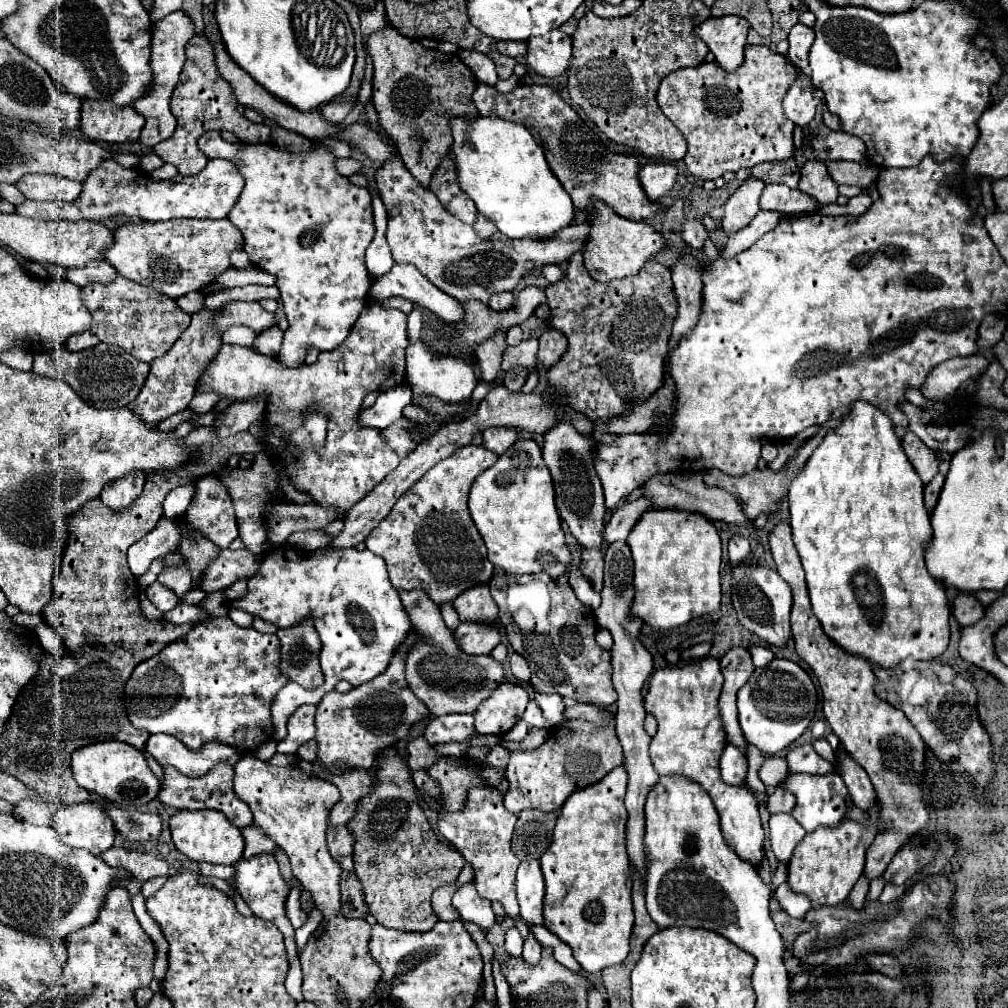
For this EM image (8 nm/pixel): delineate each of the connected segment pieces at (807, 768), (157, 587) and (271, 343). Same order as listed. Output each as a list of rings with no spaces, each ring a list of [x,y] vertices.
[[[803,744],[793,748],[787,754],[787,762],[789,762],[789,772],[797,774],[797,772],[809,772],[809,774],[829,774],[835,772],[835,766],[831,762],[827,762],[825,758],[821,758],[811,744]]]
[[[153,582],[153,584],[145,590],[145,594],[147,594],[147,598],[149,598],[161,612],[169,612],[169,610],[173,610],[173,608],[179,604],[177,596],[175,596],[167,586],[163,586],[161,582]]]
[[[273,326],[255,338],[251,348],[255,348],[259,354],[265,354],[265,356],[277,356],[281,348],[281,340],[283,340],[283,332],[277,326]]]

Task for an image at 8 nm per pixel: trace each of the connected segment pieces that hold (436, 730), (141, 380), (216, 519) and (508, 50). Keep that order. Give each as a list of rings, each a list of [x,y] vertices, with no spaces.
[[[447,714],[433,718],[431,724],[423,732],[429,744],[443,744],[451,740],[469,740],[469,746],[483,746],[483,744],[497,744],[497,736],[475,736],[473,716],[471,714]]]
[[[97,344],[81,352],[69,352],[67,348],[57,348],[51,352],[55,364],[59,366],[61,378],[93,408],[123,408],[133,402],[145,384],[149,364],[123,352],[119,346]]]
[[[213,474],[201,476],[197,480],[197,492],[195,492],[185,516],[181,516],[177,524],[181,526],[183,536],[187,536],[187,532],[191,528],[195,528],[195,530],[203,532],[203,536],[213,540],[219,548],[227,548],[239,536],[239,532],[237,532],[237,518],[233,514],[233,502],[231,502],[227,490],[219,484],[219,480]]]
[[[503,42],[503,52],[505,52],[507,56],[521,58],[523,52],[527,52],[527,44],[525,44],[525,42]]]

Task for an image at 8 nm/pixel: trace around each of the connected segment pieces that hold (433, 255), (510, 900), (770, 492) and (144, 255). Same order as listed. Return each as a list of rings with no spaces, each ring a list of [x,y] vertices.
[[[395,154],[391,160],[383,162],[383,166],[375,172],[375,186],[377,186],[377,192],[379,192],[385,208],[387,208],[387,216],[389,216],[385,238],[391,248],[393,260],[415,264],[419,268],[419,272],[423,272],[423,276],[427,276],[437,288],[441,288],[443,292],[447,292],[449,296],[453,296],[457,300],[475,298],[475,300],[481,300],[483,304],[487,304],[493,292],[513,290],[525,272],[535,270],[535,268],[543,268],[545,264],[565,262],[573,252],[581,252],[583,244],[587,240],[587,232],[589,232],[589,224],[583,222],[583,224],[571,224],[571,226],[563,228],[563,232],[559,230],[557,234],[553,234],[549,238],[509,240],[507,236],[497,232],[495,242],[491,242],[491,238],[483,240],[477,236],[477,232],[471,226],[467,226],[461,220],[457,220],[455,216],[451,216],[439,204],[437,196],[431,190],[419,188],[419,182],[411,176],[411,172],[407,170],[407,166],[403,164],[399,154]]]
[[[427,768],[413,772],[413,782],[417,790],[423,790],[431,800],[437,802],[437,832],[445,840],[449,840],[463,854],[463,858],[473,866],[473,884],[479,896],[501,902],[507,916],[511,918],[519,916],[519,904],[517,904],[517,894],[515,894],[515,872],[519,866],[519,858],[511,852],[511,836],[517,822],[517,814],[509,812],[503,806],[505,794],[489,786],[471,788],[467,792],[463,810],[447,812],[439,804],[441,800],[439,782],[427,774]]]
[[[811,438],[811,444],[803,444],[799,448],[799,454],[789,462],[787,468],[783,468],[781,472],[773,472],[769,468],[765,470],[755,470],[755,472],[749,472],[749,474],[743,474],[743,476],[729,476],[721,470],[707,470],[705,472],[705,484],[707,486],[719,486],[719,488],[725,488],[727,492],[731,492],[735,498],[739,496],[739,502],[741,502],[741,508],[743,508],[743,514],[753,520],[757,518],[761,512],[775,512],[775,508],[779,506],[779,502],[787,496],[787,488],[793,480],[793,476],[799,474],[799,468],[803,468],[803,462],[809,460],[811,456],[811,450],[813,450],[813,438]]]
[[[175,218],[165,222],[125,222],[117,226],[113,232],[113,244],[105,248],[105,260],[125,278],[143,284],[147,288],[153,288],[173,300],[179,296],[185,296],[187,292],[201,290],[209,286],[219,274],[223,274],[229,264],[229,252],[235,248],[241,248],[241,232],[231,224],[231,220],[197,220],[197,218]]]

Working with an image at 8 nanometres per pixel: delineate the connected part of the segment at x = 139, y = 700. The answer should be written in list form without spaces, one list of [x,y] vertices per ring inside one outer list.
[[[231,618],[195,624],[159,656],[141,662],[125,684],[125,704],[135,728],[171,734],[187,748],[207,740],[235,744],[247,754],[273,738],[271,702],[289,680],[279,676],[279,640],[253,628],[239,628]]]

